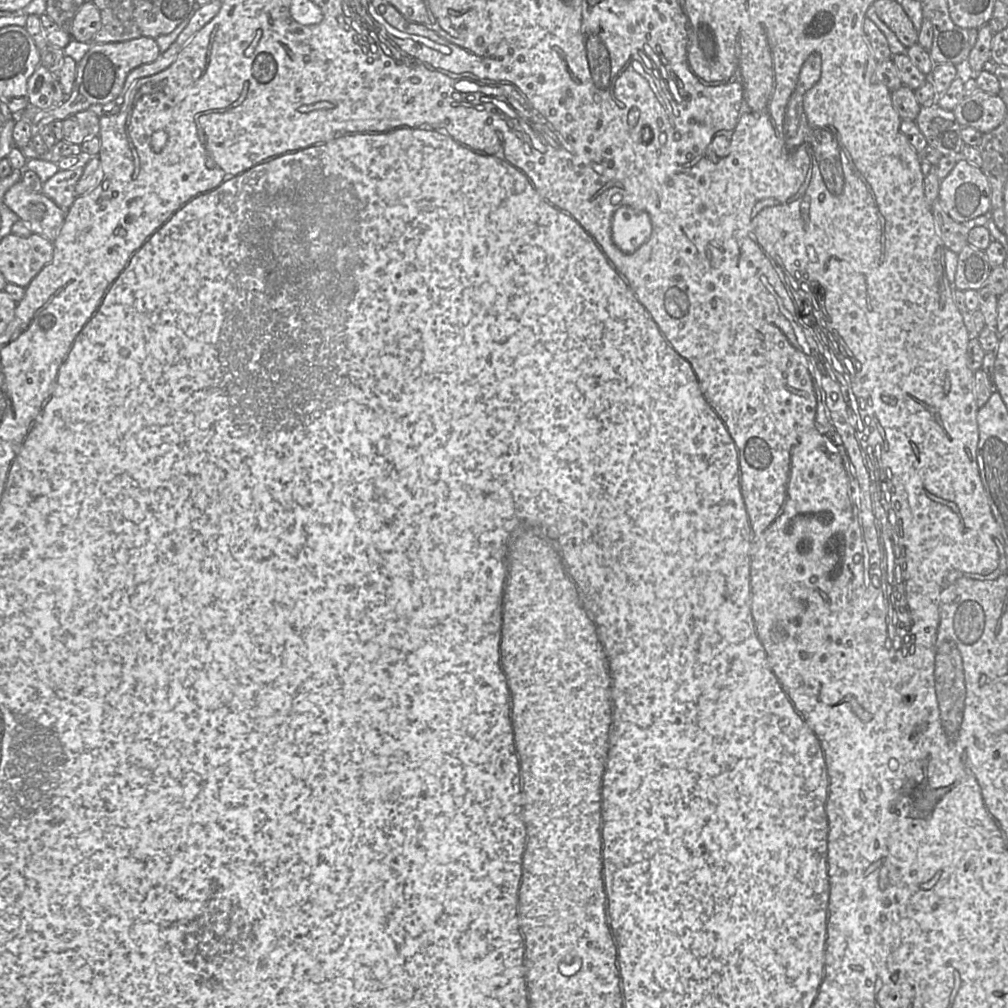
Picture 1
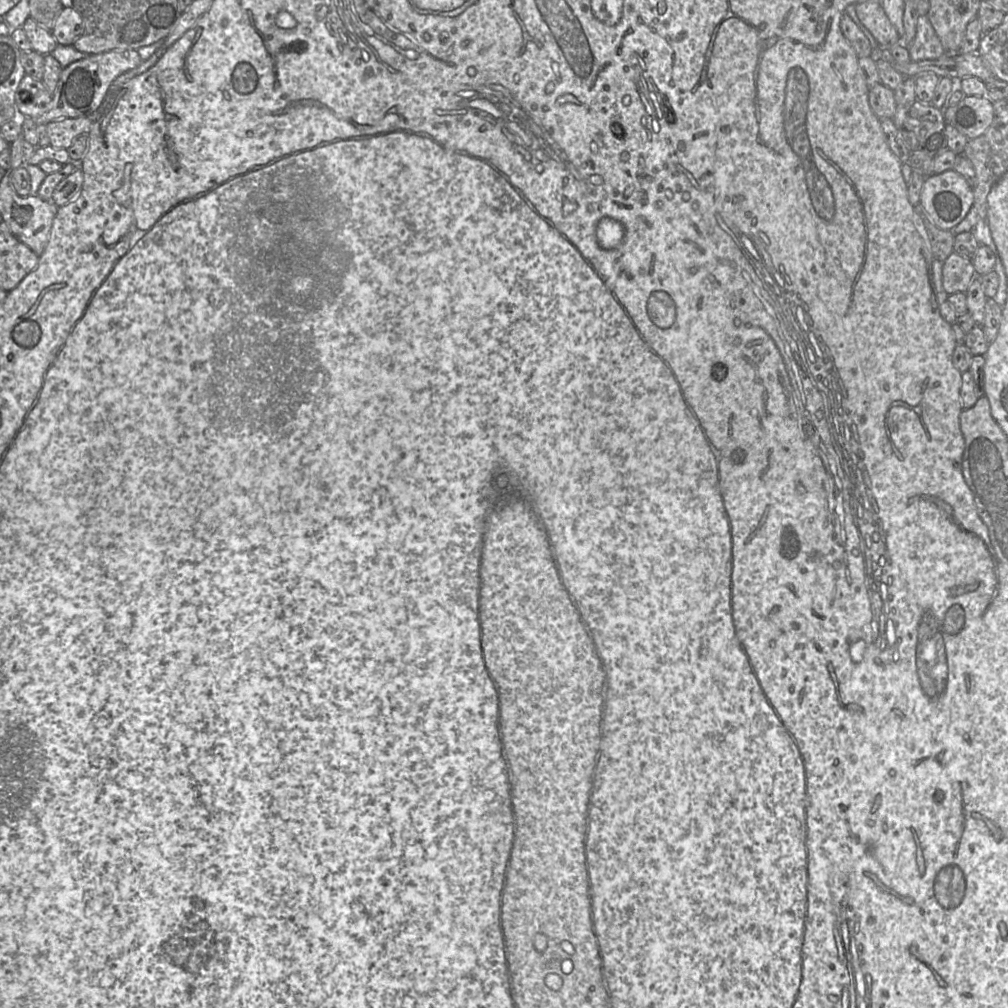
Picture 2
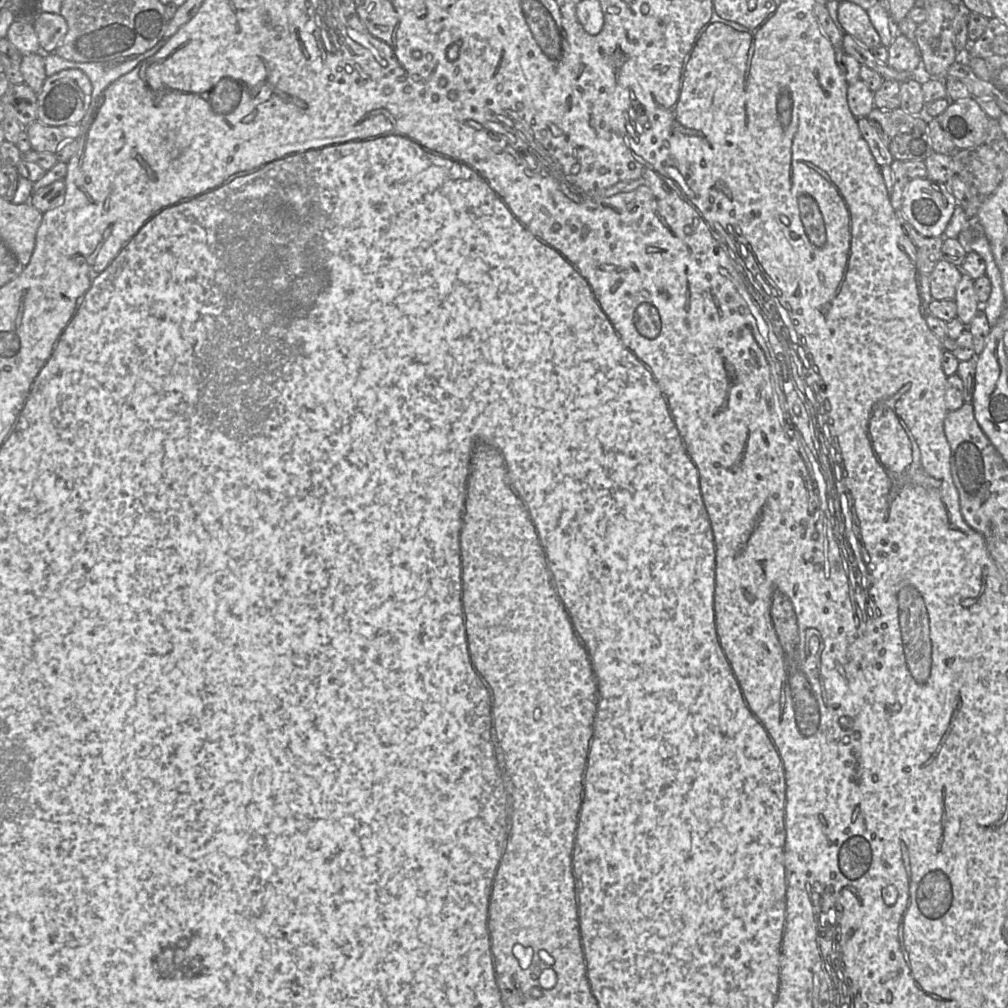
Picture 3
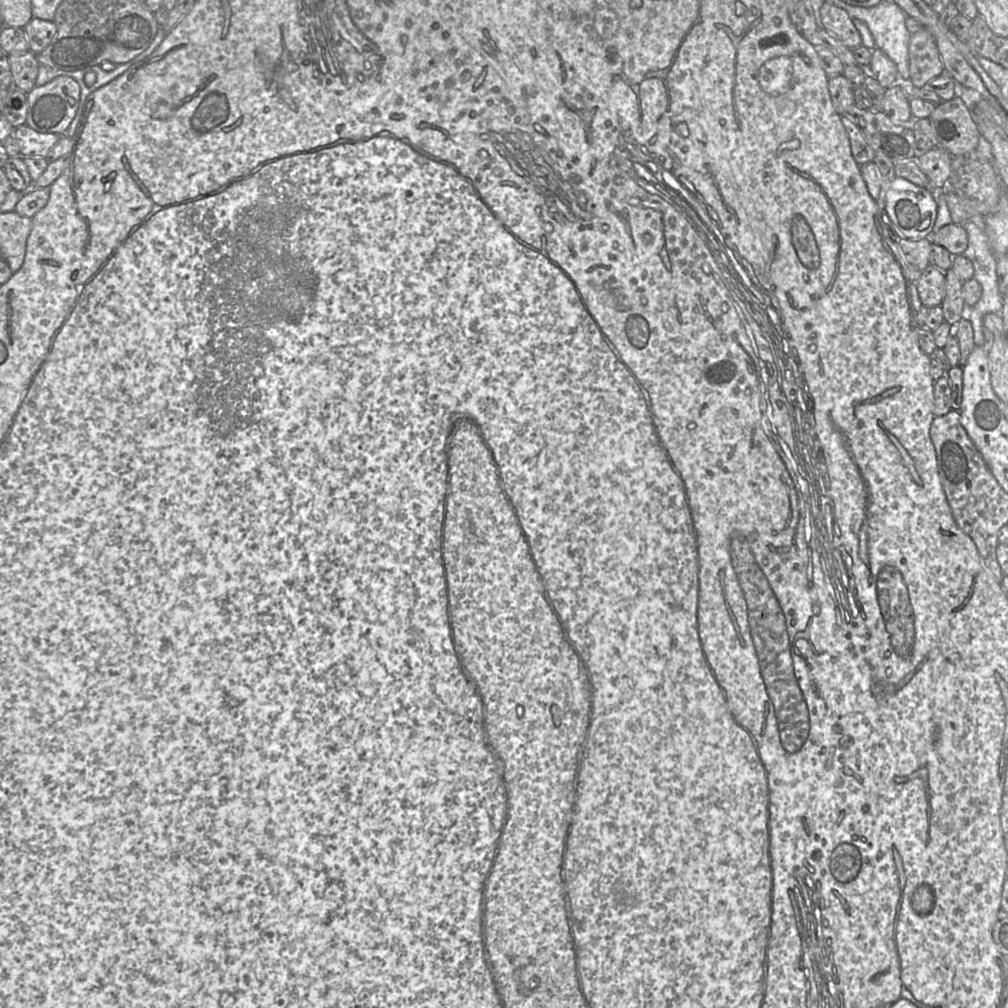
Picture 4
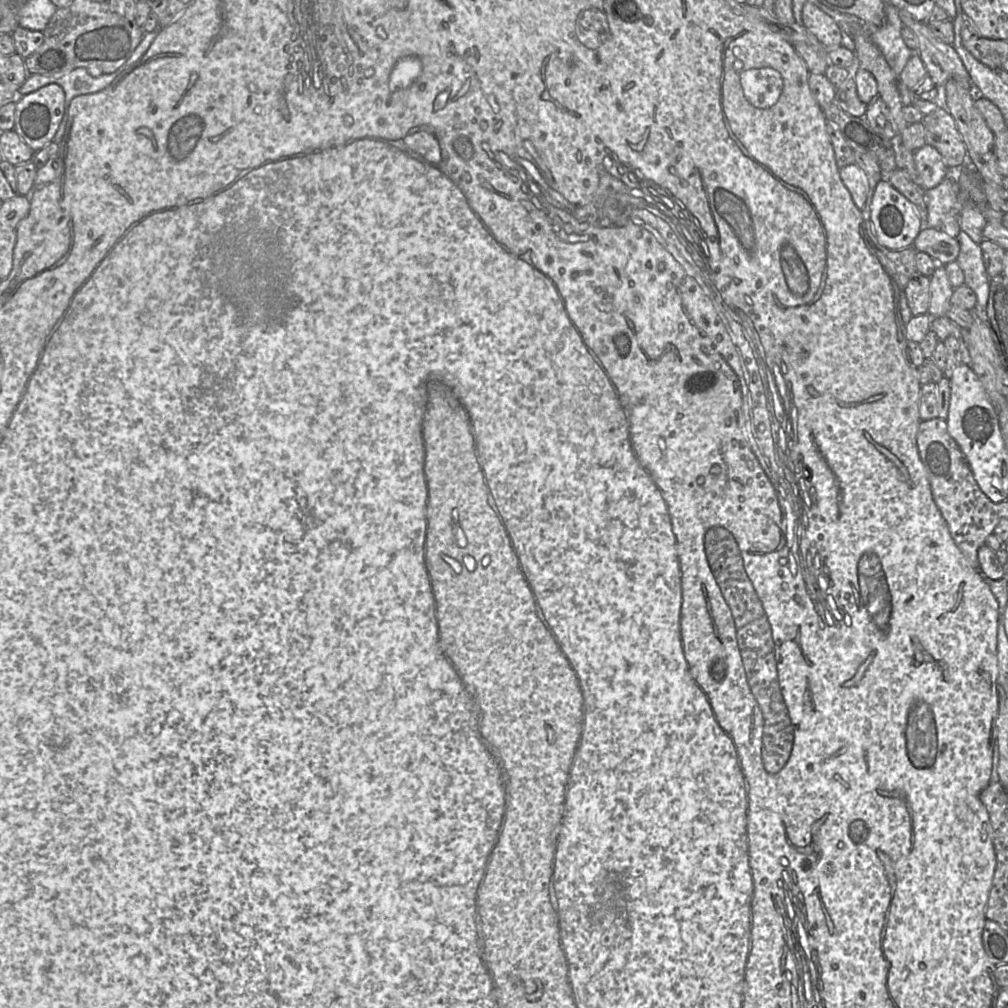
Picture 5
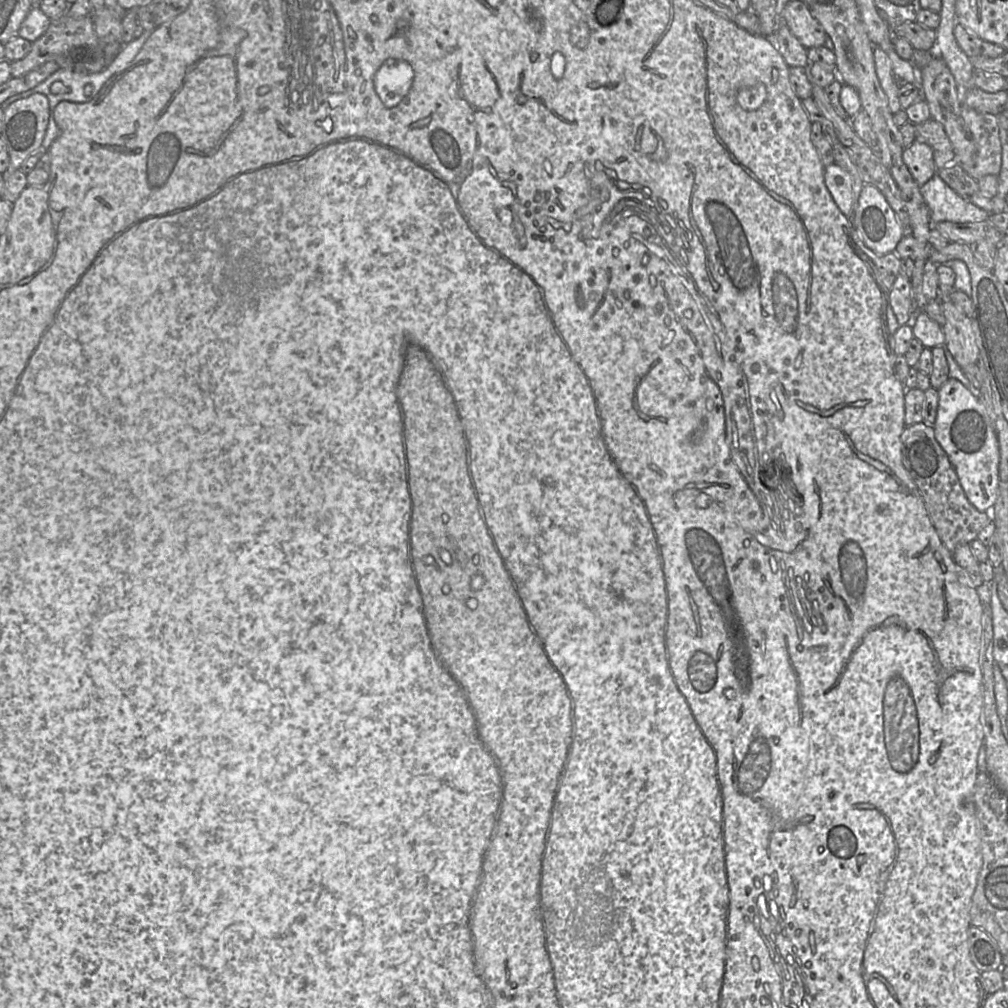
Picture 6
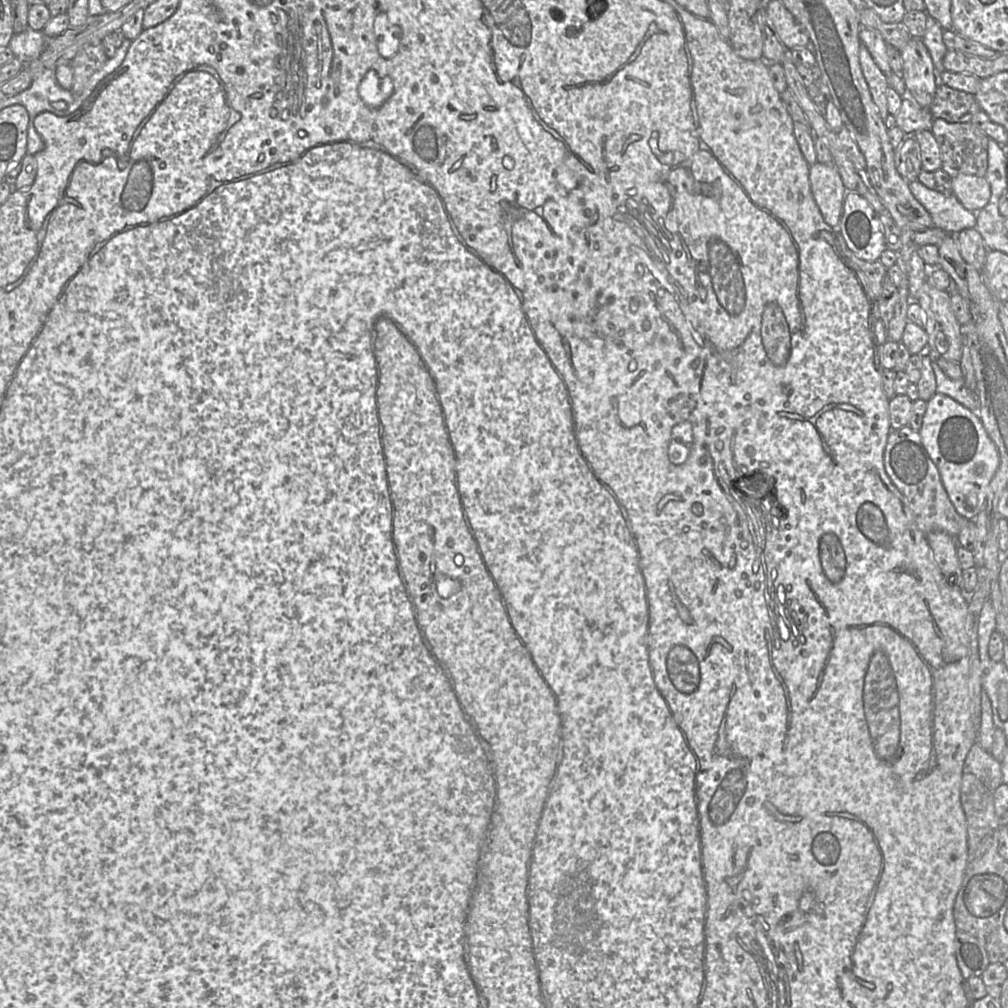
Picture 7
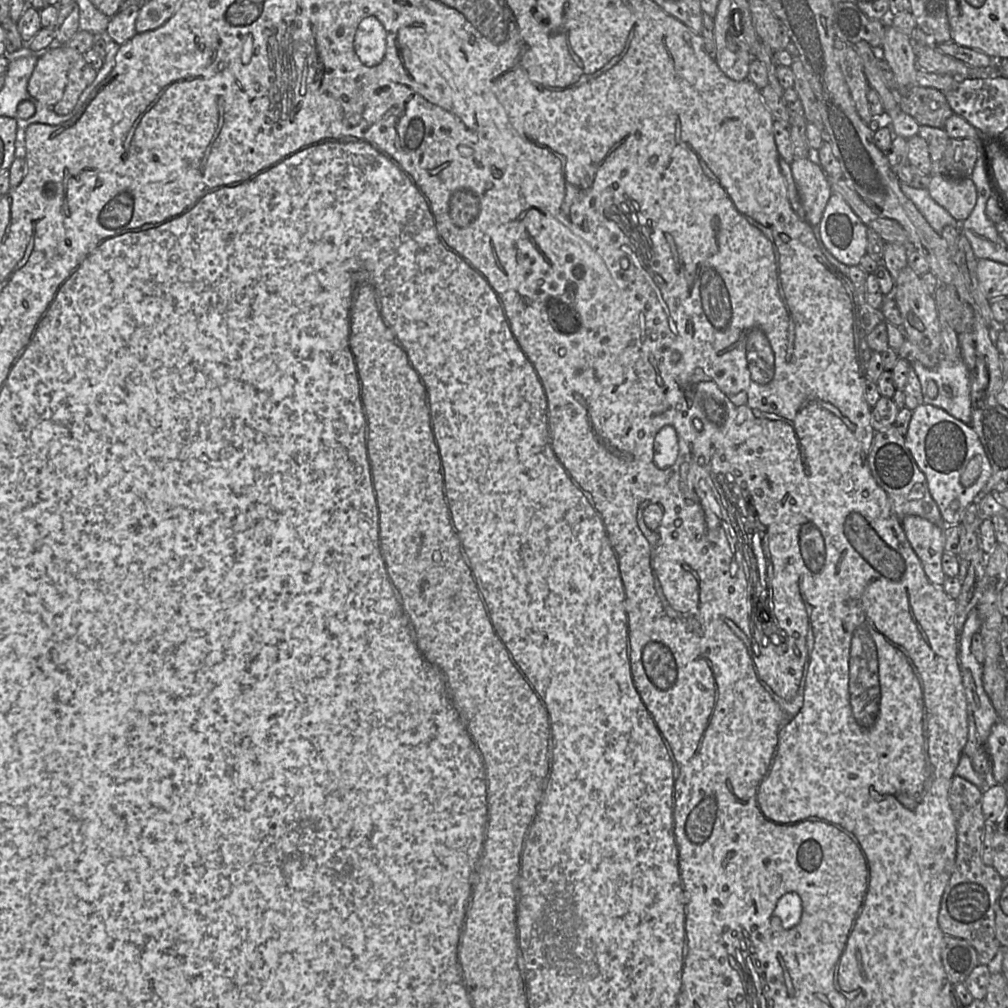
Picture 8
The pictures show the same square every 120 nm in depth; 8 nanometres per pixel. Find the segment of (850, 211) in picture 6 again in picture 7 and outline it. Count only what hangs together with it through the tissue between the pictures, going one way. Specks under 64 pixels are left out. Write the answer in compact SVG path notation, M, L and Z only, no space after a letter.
M817 161L810 165L809 179L813 198L825 222L837 226L848 193L838 170L833 164Z

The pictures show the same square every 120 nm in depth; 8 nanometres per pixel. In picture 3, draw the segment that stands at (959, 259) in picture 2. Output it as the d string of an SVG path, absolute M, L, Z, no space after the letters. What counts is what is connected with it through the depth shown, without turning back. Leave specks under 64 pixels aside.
M940 260L929 275L930 298L932 300L954 300L957 285L963 274L960 267Z

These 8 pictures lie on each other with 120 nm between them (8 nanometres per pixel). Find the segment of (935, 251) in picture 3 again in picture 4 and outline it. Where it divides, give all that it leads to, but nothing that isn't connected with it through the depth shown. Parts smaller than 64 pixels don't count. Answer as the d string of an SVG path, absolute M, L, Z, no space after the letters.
M878 215L879 224L884 232L887 249L898 263L906 281L912 315L919 309L916 284L923 271L930 265L932 243L928 238L921 240L906 239L894 230L891 219Z

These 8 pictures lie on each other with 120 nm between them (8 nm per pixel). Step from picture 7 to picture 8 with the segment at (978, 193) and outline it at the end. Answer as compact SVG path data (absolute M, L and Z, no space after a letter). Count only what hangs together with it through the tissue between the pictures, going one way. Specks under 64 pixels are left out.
M935 175L926 189L959 223L971 214L977 202L977 188L970 177L954 179Z

